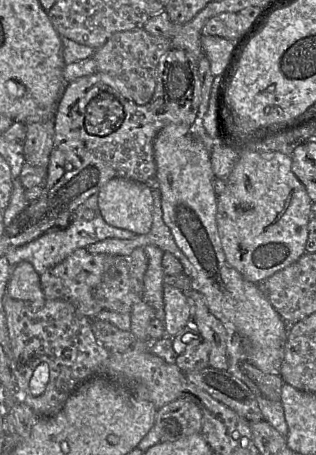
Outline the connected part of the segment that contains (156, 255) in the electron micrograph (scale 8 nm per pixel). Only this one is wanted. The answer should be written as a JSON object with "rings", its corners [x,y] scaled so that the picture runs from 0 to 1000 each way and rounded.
{"rings":[[[487,541],[456,543],[468,565],[468,589],[456,604],[453,659],[484,677],[491,701],[519,703],[516,622],[522,602],[513,589],[519,554]]]}

